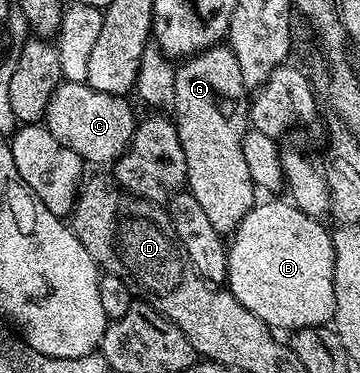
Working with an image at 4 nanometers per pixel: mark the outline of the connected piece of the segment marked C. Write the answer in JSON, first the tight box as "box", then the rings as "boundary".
{"box":[43,82,138,164],"boundary":[[[60,82],[44,110],[43,126],[48,128],[64,147],[74,149],[85,164],[108,163],[120,158],[136,136],[138,115],[132,112],[129,100],[89,87],[87,83]]]}

